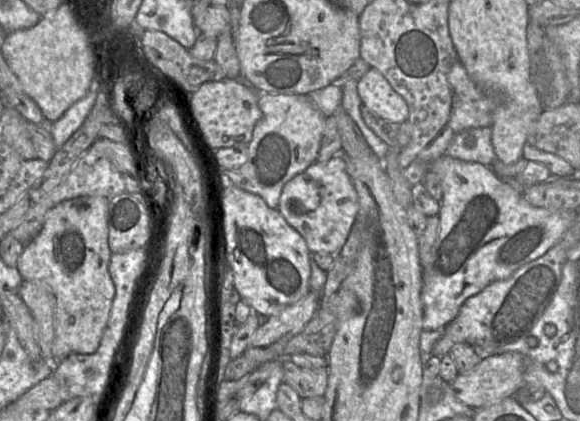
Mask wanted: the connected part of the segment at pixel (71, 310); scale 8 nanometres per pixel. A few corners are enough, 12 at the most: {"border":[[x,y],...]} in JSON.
{"border":[[108,199],[46,215],[16,269],[55,298],[56,362],[100,344]]}

